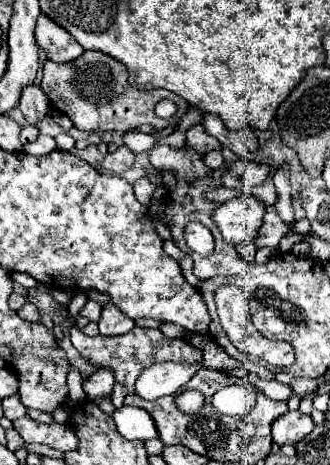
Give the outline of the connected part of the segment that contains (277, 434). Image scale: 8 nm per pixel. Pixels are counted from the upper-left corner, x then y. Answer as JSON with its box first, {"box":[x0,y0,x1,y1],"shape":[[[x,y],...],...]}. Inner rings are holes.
{"box":[271,411,313,445],"shape":[[[287,411],[271,423],[271,435],[275,445],[295,445],[299,439],[313,431],[313,419],[301,411]]]}

